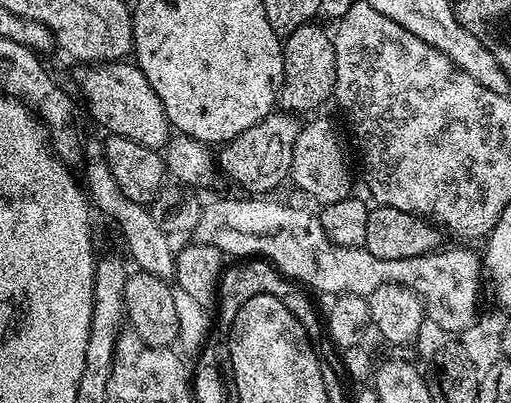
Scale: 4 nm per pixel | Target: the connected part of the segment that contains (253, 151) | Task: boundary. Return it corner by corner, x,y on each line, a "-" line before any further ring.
274,113
268,115
263,121
251,125
243,133
220,148
219,167
225,170
225,175
233,183
242,187
242,192
253,197
265,197
281,182
290,178
292,169
293,150
296,139
300,135
302,124
297,123
298,116
293,113

